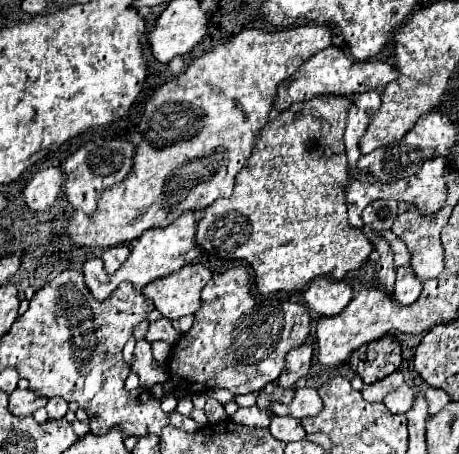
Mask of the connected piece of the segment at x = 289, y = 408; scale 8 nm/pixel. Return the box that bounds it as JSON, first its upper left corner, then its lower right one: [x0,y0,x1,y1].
[269,388,321,418]

